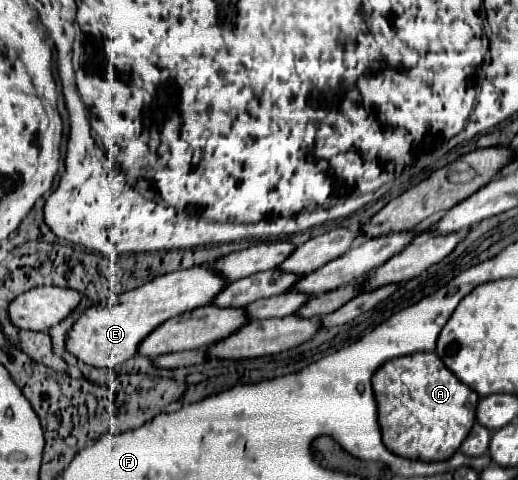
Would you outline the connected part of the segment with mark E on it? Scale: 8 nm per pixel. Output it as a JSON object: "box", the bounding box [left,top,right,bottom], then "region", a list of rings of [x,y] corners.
{"box":[69,265,227,367],"region":[[[197,265],[183,271],[173,271],[153,281],[141,285],[135,291],[127,291],[123,295],[111,297],[99,305],[89,307],[73,325],[69,333],[69,351],[77,355],[83,363],[95,367],[115,367],[137,353],[141,341],[163,325],[167,319],[177,317],[181,313],[211,305],[211,297],[225,289],[227,279],[221,273],[207,265]]]}

